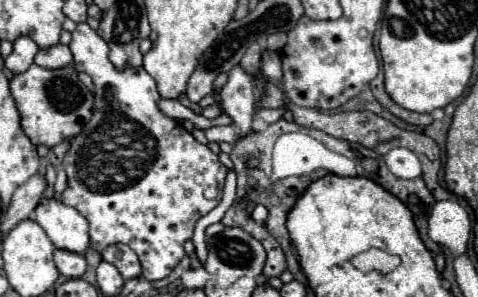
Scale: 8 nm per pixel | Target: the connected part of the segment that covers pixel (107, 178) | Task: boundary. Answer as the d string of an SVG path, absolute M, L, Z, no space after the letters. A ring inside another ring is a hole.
M80 23L72 33L70 51L74 55L74 69L88 73L94 81L94 109L92 119L72 139L64 157L62 167L68 175L68 187L64 189L60 201L78 209L90 221L90 241L94 251L104 251L114 243L130 245L142 263L142 275L150 281L164 279L186 255L184 243L192 239L192 231L200 215L210 213L220 203L226 167L218 161L216 153L198 143L176 119L166 117L158 109L158 101L162 97L156 89L156 81L144 67L126 67L122 71L114 69L108 59L108 43L86 23ZM206 187L216 187L218 195L208 199L204 195Z

